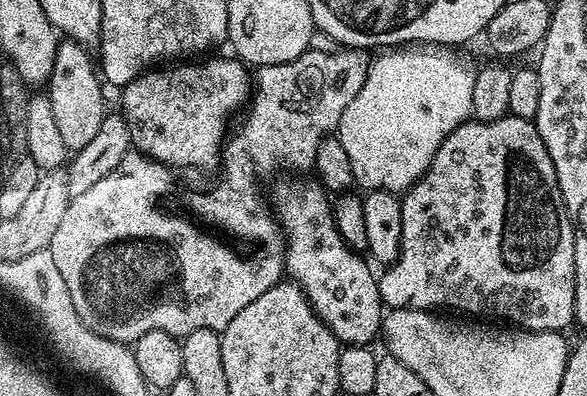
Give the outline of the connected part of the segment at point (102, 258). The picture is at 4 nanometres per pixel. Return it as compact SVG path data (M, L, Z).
M131 150L123 154L123 162L107 178L99 178L84 194L72 197L48 246L55 266L59 266L61 280L67 282L67 290L75 302L77 319L95 334L120 344L132 345L147 330L163 330L178 338L204 328L220 333L239 310L251 306L259 294L267 294L271 286L283 280L283 264L276 258L257 260L257 266L263 266L259 272L243 268L243 274L229 274L229 270L215 274L215 254L211 254L214 233L157 208L157 196L173 188L172 175L166 165L142 152Z

